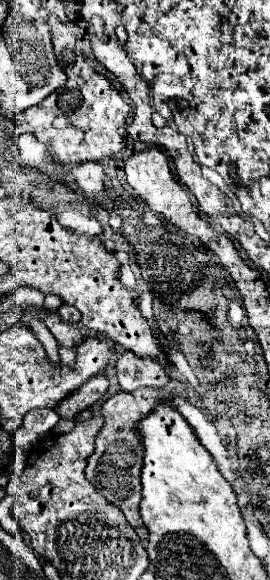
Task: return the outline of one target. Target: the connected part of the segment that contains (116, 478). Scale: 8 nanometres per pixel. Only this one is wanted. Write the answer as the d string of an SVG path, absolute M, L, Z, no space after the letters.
M139 388L135 392L117 392L101 406L101 416L105 418L105 426L95 440L95 452L91 454L85 476L103 494L111 504L115 504L133 526L141 540L147 540L147 528L139 514L139 500L141 500L141 468L143 468L143 440L135 432L135 424L149 416L153 408L159 404L169 404L175 398L173 392L155 390L155 388Z

